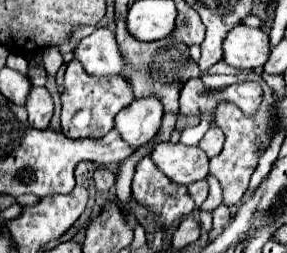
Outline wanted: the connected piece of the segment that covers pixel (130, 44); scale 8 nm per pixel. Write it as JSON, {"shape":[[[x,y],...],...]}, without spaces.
{"shape":[[[125,18],[117,20],[117,44],[121,50],[121,56],[125,60],[125,74],[123,80],[131,86],[135,96],[149,96],[155,94],[163,100],[165,112],[177,112],[179,102],[179,88],[183,82],[187,82],[193,76],[203,76],[199,66],[191,62],[189,48],[185,44],[179,44],[177,40],[171,40],[169,36],[159,42],[139,42],[129,36],[125,28]]]}

